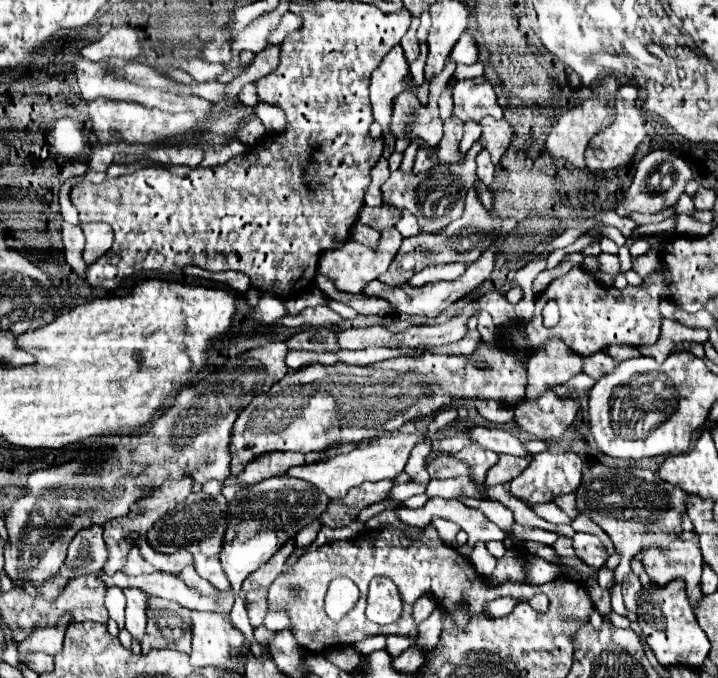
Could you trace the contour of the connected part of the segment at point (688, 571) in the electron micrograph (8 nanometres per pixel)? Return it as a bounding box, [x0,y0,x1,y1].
[640,540,702,604]

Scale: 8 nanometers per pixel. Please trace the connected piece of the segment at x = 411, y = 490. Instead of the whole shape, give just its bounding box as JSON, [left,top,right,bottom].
[388,482,426,502]

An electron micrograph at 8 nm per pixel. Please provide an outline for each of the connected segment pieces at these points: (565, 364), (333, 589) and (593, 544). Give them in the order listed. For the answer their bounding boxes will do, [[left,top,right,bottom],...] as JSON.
[[524,338,582,400],[326,578,358,620],[572,532,608,570]]

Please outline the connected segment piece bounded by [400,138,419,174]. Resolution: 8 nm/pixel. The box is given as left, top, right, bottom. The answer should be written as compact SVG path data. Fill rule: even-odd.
M413 138L403 153L402 166L400 166L400 172L408 174L412 170L412 162L414 162L417 150L419 148L419 138Z

